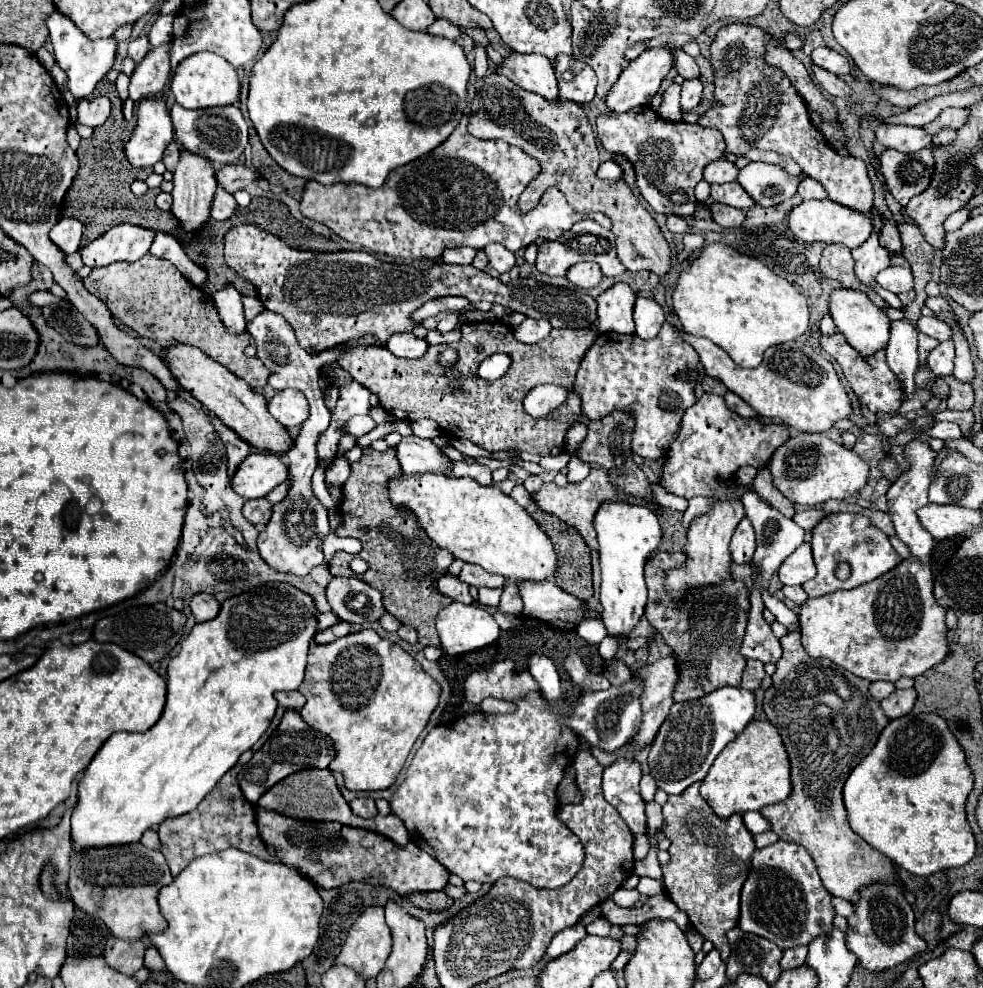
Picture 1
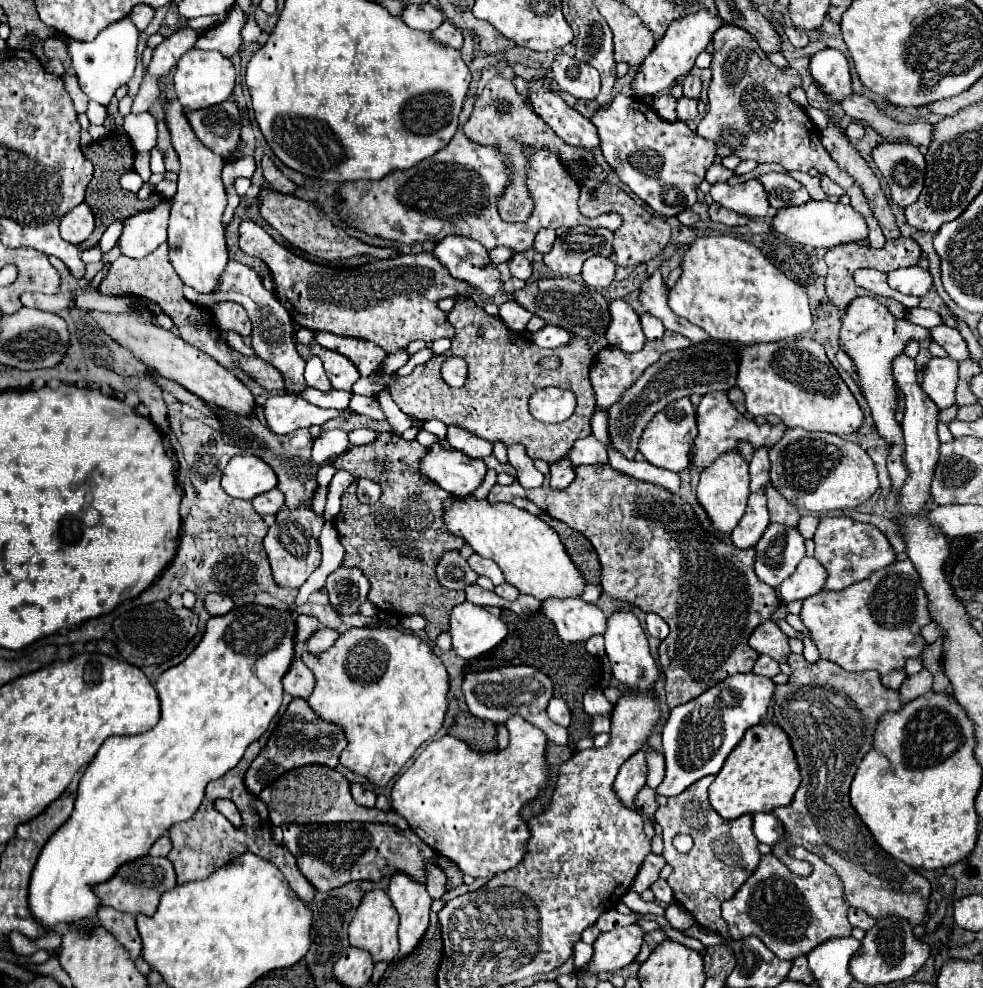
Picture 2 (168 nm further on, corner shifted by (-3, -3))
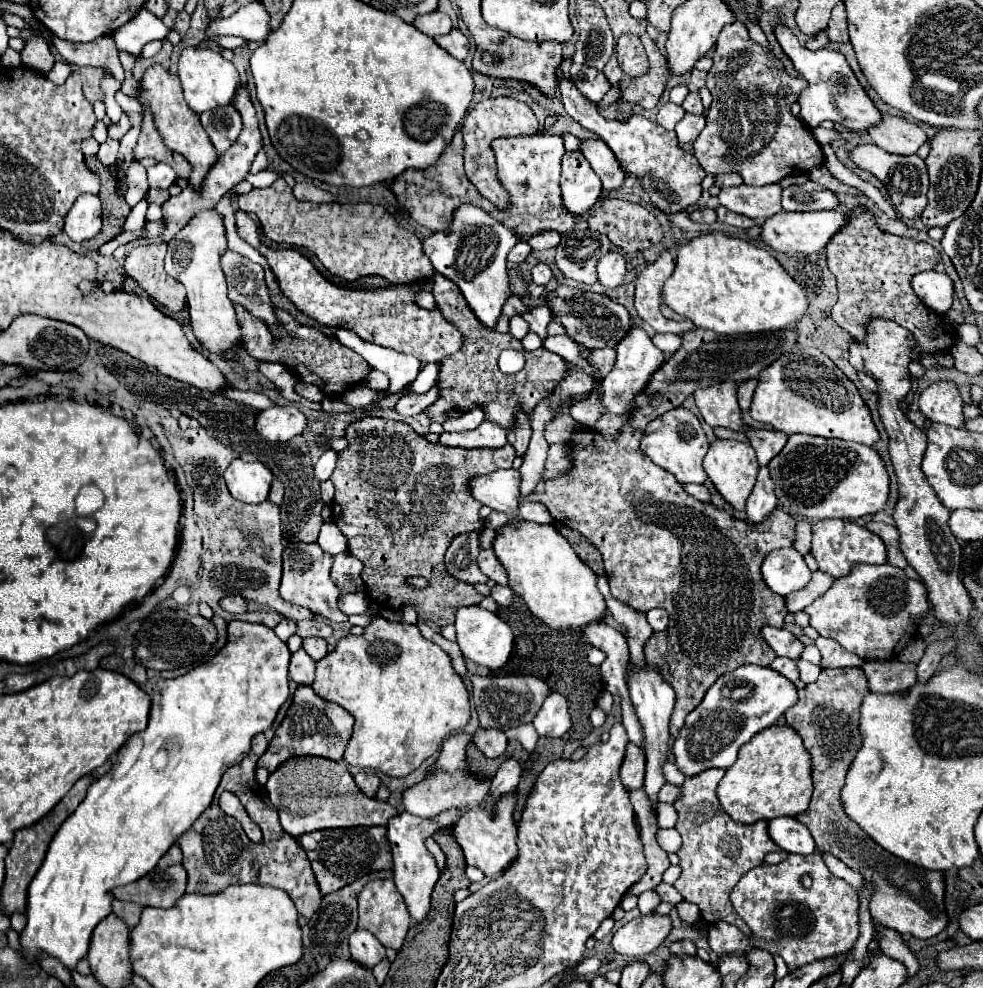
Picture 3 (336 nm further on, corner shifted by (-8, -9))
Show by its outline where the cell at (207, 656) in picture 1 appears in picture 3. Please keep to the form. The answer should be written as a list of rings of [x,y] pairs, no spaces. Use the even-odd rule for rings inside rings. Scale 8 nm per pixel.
[[[229,621],[227,643],[217,657],[183,677],[163,681],[161,687],[159,683],[155,685],[149,725],[145,731],[133,735],[141,741],[141,753],[135,765],[119,779],[115,779],[113,771],[107,771],[101,779],[93,781],[77,811],[55,833],[45,863],[29,885],[27,927],[21,933],[23,957],[27,961],[35,961],[37,953],[43,951],[71,969],[87,955],[93,929],[111,913],[113,895],[109,893],[137,881],[157,865],[161,855],[209,807],[221,775],[247,757],[251,739],[257,733],[271,727],[277,711],[289,697],[289,659],[287,643],[281,641],[271,627]]]

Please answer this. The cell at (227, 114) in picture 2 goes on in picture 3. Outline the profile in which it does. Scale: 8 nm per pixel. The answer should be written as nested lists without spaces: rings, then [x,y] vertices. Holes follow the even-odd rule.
[[[231,103],[215,113],[213,111],[201,113],[201,123],[217,153],[225,153],[237,141],[243,125],[239,111]]]

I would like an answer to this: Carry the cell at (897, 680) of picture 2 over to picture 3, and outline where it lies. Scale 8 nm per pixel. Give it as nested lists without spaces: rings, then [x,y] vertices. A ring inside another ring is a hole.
[[[899,659],[889,661],[873,661],[865,663],[863,671],[869,681],[869,689],[873,693],[897,693],[911,689],[917,681],[915,665],[901,663]]]

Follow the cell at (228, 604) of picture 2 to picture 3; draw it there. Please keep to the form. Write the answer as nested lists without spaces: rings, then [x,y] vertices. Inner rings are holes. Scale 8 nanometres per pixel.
[[[223,597],[219,603],[225,611],[237,615],[237,613],[245,613],[247,611],[247,601],[243,597]]]

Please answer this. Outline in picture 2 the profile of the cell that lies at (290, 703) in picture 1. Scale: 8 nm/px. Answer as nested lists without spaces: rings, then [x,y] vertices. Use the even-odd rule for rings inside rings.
[[[294,657],[292,667],[288,669],[288,675],[284,675],[282,683],[284,683],[284,691],[288,691],[292,697],[308,699],[312,693],[312,687],[314,687],[314,675],[302,663],[300,657]]]

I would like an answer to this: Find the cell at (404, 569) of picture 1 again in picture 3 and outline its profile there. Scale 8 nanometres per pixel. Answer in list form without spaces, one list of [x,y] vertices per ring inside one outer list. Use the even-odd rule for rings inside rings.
[[[363,419],[353,423],[347,429],[345,439],[349,447],[339,453],[337,467],[331,475],[335,485],[335,499],[333,499],[333,521],[347,537],[349,553],[363,563],[363,583],[365,593],[371,601],[389,609],[399,609],[405,605],[413,605],[417,609],[419,619],[435,623],[439,629],[455,623],[455,611],[461,605],[479,605],[483,595],[465,583],[453,581],[445,573],[443,557],[447,547],[457,535],[471,533],[485,527],[483,519],[479,517],[481,503],[469,497],[467,483],[485,473],[493,473],[499,469],[511,467],[515,453],[513,447],[507,443],[501,449],[461,449],[461,447],[445,447],[439,443],[429,443],[425,437],[417,435],[411,427],[395,421],[385,419]],[[409,577],[425,577],[429,585],[425,589],[413,587],[407,583]]]

